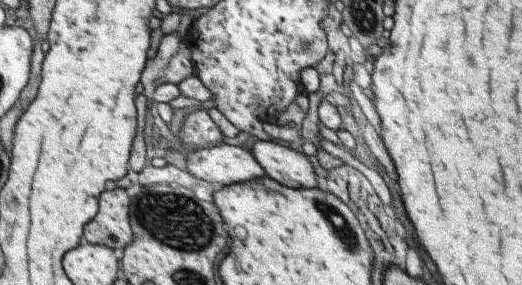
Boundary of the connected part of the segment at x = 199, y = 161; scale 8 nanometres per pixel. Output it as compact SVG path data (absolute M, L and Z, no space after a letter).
M230 144L197 149L188 154L188 171L192 175L213 183L236 184L252 178L266 177L266 169L260 165L252 150Z

